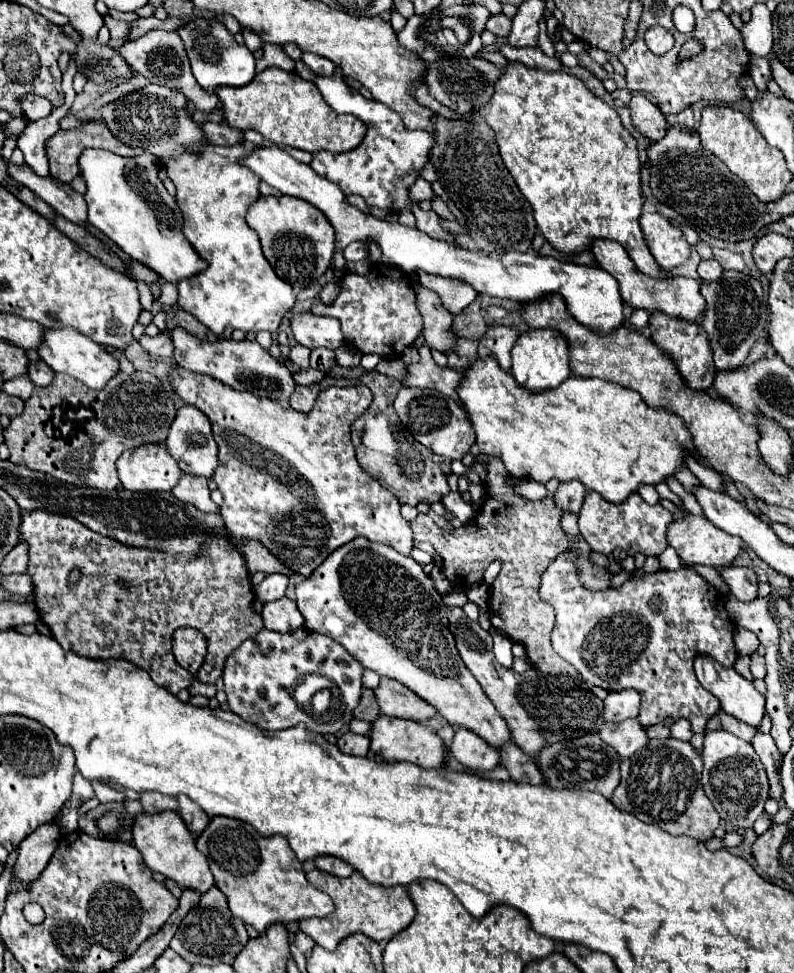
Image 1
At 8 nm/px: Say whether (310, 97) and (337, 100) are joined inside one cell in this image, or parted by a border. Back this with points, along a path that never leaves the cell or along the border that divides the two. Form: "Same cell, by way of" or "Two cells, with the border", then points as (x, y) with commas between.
Two cells, with the border (367, 127), (364, 121), (357, 119), (353, 114), (340, 114), (333, 111), (325, 103), (315, 82)

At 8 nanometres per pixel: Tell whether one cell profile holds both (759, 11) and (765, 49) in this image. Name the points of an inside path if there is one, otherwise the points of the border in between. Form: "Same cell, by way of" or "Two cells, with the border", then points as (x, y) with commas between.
Same cell, by way of (762, 30)

